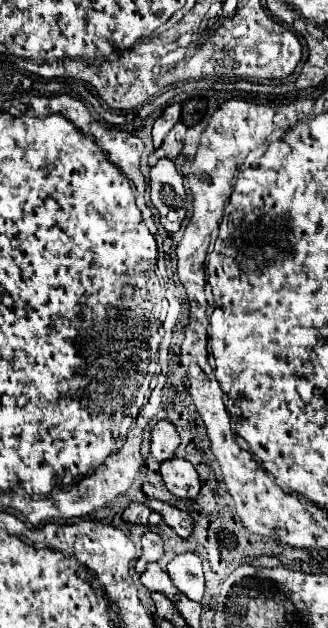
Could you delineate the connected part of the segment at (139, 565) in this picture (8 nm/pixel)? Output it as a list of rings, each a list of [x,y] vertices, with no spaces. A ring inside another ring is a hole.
[[[146,531],[142,535],[142,555],[136,561],[136,573],[142,575],[148,563],[160,561],[160,559],[162,559],[162,539],[154,531]]]

